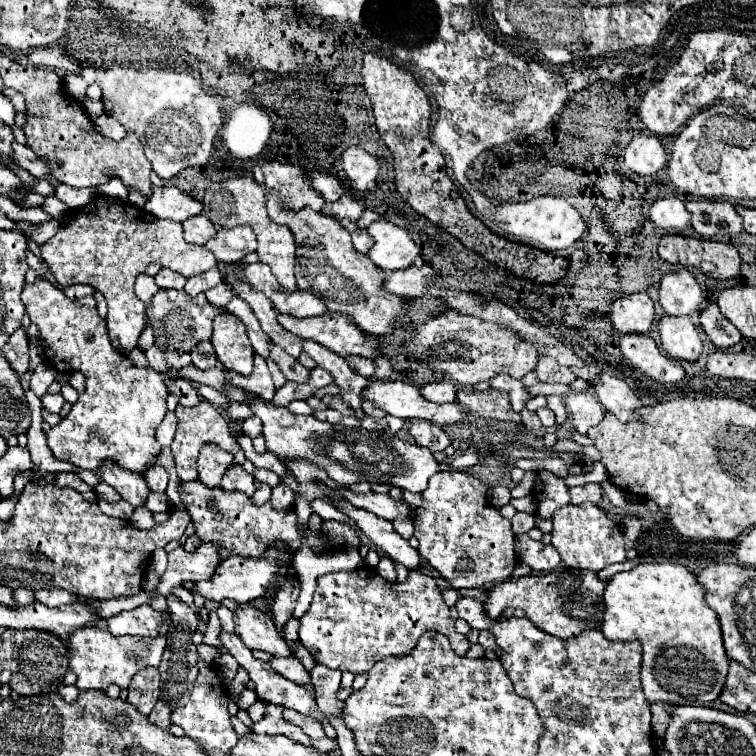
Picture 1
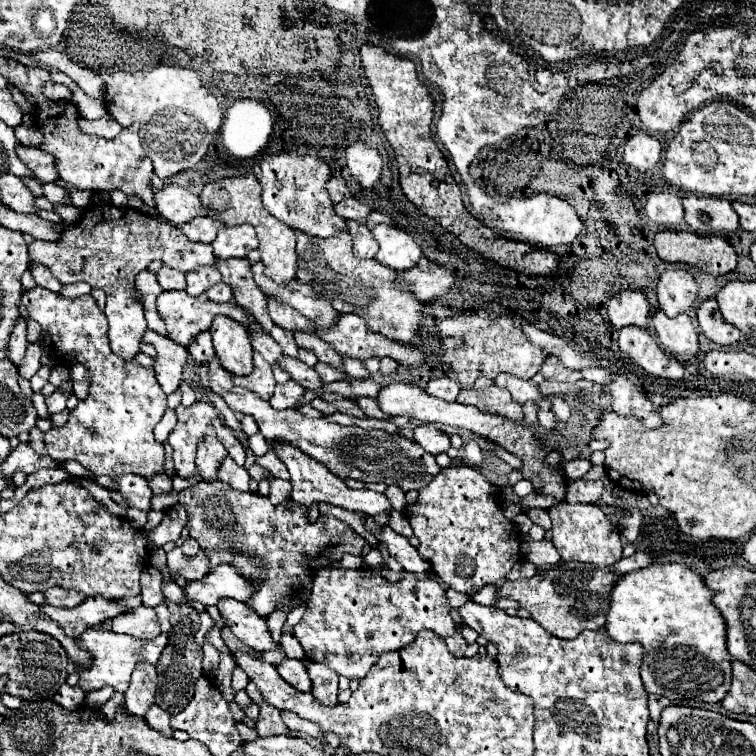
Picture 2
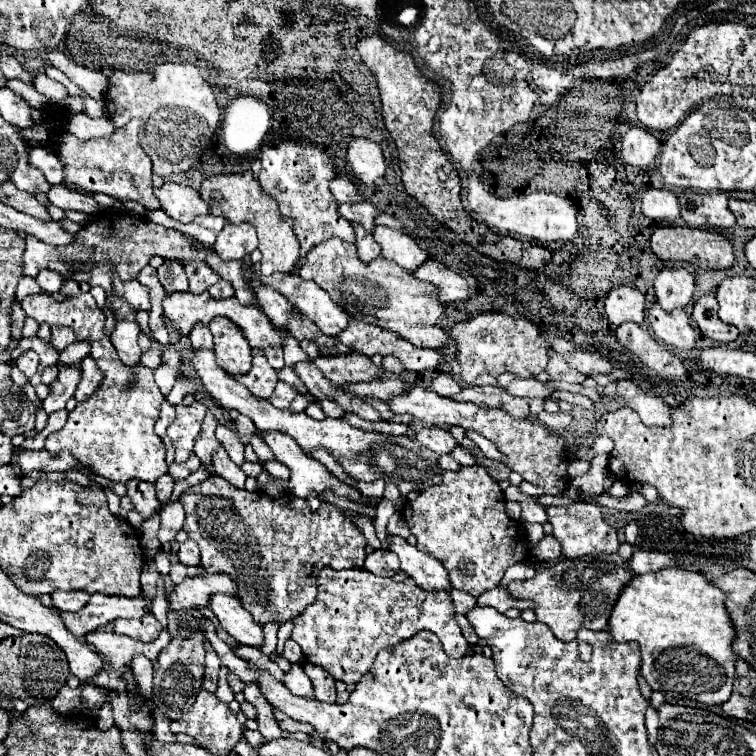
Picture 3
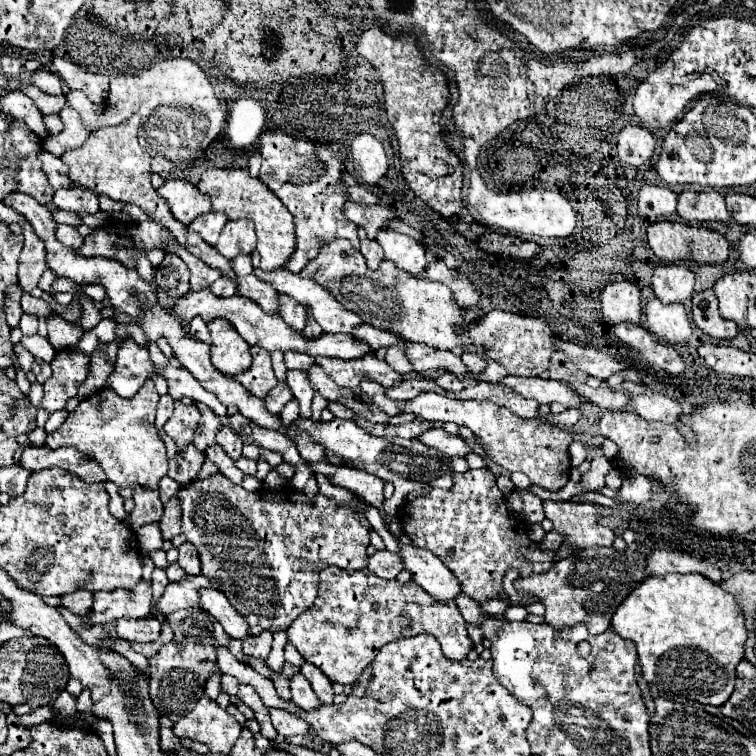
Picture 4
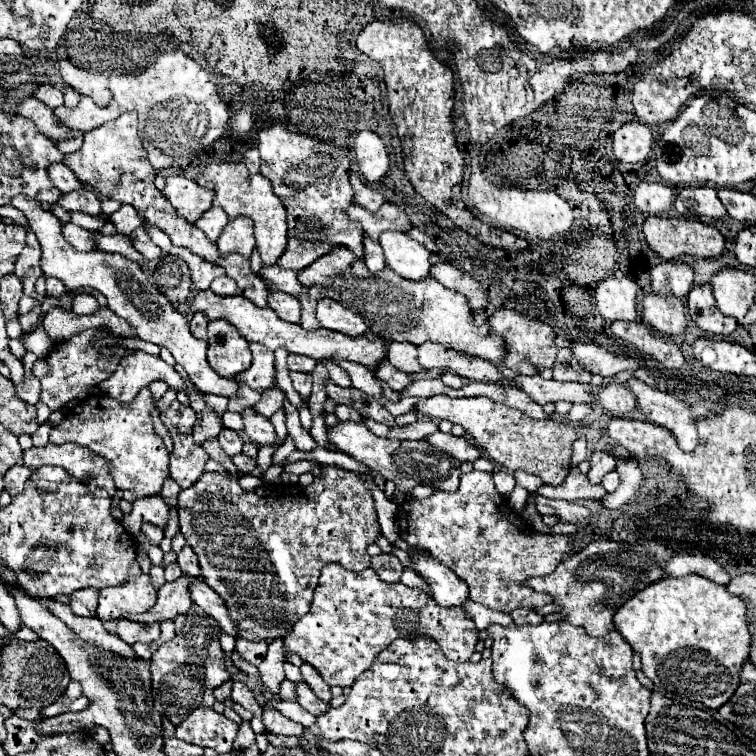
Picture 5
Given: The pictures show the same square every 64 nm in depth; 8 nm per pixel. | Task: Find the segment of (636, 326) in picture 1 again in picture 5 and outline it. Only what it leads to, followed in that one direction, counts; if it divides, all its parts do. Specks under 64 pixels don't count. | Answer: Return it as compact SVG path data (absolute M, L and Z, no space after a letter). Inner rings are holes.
M608 276L594 286L594 304L602 318L606 320L626 320L632 322L636 314L636 294L638 286L628 278Z

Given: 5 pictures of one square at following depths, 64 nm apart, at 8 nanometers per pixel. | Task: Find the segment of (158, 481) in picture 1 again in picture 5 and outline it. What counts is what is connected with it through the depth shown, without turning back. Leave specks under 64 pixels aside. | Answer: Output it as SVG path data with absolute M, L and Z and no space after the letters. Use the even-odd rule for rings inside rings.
M168 478L168 480L164 482L164 486L162 486L160 496L164 498L164 502L166 502L168 506L176 508L176 506L178 506L178 492L180 492L180 486L178 486L174 480Z

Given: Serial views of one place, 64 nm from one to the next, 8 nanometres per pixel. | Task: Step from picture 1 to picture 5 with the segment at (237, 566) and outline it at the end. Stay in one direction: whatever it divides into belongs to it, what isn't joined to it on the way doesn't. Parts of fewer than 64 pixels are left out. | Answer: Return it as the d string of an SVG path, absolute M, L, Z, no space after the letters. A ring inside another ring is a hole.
M180 576L174 582L166 582L158 590L156 604L148 612L130 616L128 620L142 622L142 624L156 624L156 622L176 618L178 614L186 614L188 608L192 606L192 598L190 598L190 590L188 590L190 582L194 582L194 580L188 580L188 576Z

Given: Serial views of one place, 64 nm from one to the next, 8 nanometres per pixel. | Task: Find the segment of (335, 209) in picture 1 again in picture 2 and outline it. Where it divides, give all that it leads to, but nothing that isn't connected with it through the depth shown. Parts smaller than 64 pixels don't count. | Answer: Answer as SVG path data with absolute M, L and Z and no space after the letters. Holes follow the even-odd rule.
M346 198L346 200L338 202L334 208L336 208L336 214L340 214L342 218L356 220L362 224L366 224L366 216L370 214L370 206L358 202L356 198Z

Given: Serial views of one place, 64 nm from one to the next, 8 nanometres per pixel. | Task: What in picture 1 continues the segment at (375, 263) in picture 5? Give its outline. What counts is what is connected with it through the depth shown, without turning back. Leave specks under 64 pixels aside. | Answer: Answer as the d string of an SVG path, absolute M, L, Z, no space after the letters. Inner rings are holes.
M340 220L340 224L350 232L352 244L354 244L356 252L368 254L370 248L372 248L372 236L368 236L366 228L360 228L356 222L350 222L350 220Z

